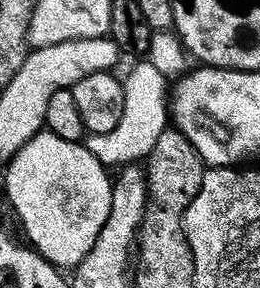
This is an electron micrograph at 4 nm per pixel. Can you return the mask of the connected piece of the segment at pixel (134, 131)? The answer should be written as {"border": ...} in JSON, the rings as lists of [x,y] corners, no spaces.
{"border":[[[149,61],[135,63],[138,64],[121,80],[124,111],[120,123],[111,132],[91,134],[88,139],[90,151],[107,169],[118,169],[145,160],[156,145],[160,133],[164,133],[168,126],[168,79]]]}

